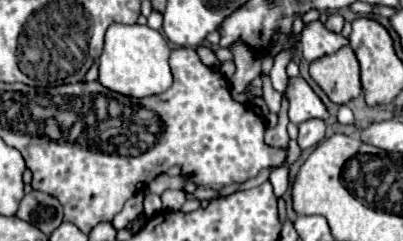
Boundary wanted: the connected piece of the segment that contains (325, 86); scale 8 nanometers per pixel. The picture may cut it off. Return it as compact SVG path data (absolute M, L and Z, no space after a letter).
M350 46L310 62L310 76L336 104L346 104L362 94L360 64Z

